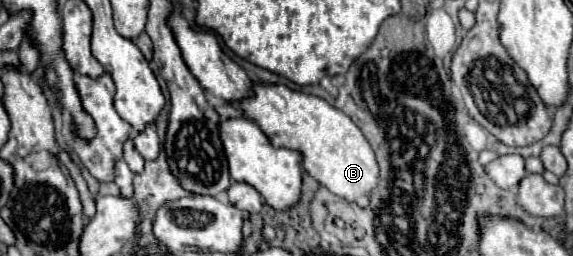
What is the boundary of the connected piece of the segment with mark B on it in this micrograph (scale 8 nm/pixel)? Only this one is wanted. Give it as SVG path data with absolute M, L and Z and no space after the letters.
M265 83L255 85L253 91L255 91L253 99L243 99L239 103L239 107L263 129L263 133L271 139L271 143L275 147L289 147L289 149L301 151L303 153L303 169L313 179L317 179L323 187L327 187L337 197L343 197L349 203L357 203L363 209L369 207L371 191L379 185L379 165L377 165L375 153L373 153L371 145L367 143L365 135L361 133L361 129L343 111L335 109L333 105L329 105L321 97L291 91L285 85L265 85Z

